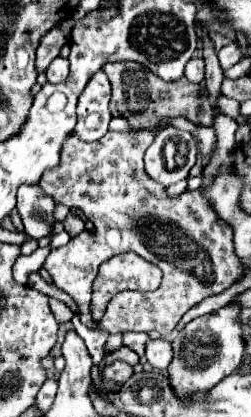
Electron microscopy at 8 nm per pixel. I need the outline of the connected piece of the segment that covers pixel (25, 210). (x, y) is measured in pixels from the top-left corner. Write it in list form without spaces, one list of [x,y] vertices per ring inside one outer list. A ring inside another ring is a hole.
[[[23,185],[23,187],[19,187],[19,191],[17,191],[17,209],[19,209],[19,215],[23,219],[25,233],[31,239],[39,241],[41,237],[51,237],[53,235],[53,229],[55,229],[55,223],[57,223],[57,219],[53,217],[55,205],[57,203],[39,185]]]

